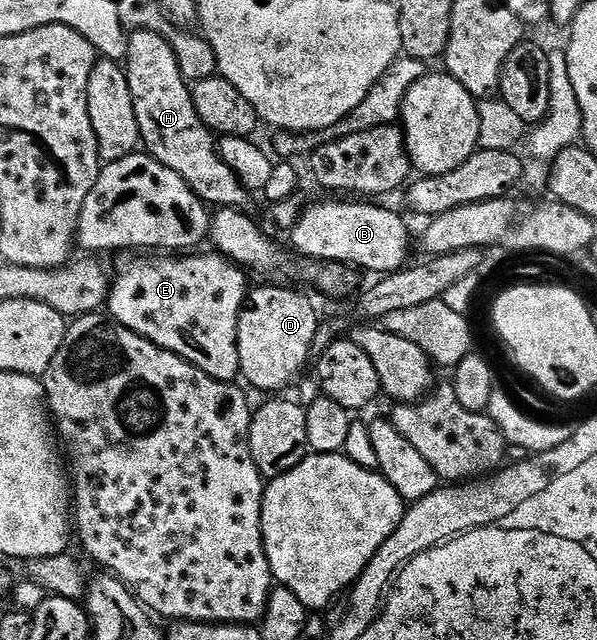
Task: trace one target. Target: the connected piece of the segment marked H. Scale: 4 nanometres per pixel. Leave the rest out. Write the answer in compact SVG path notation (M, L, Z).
M134 30L127 39L125 68L142 148L185 179L186 185L208 206L246 210L250 190L244 188L237 175L221 159L216 134L207 129L201 115L197 115L197 107L193 107L191 98L191 85L183 80L173 47L153 31Z

